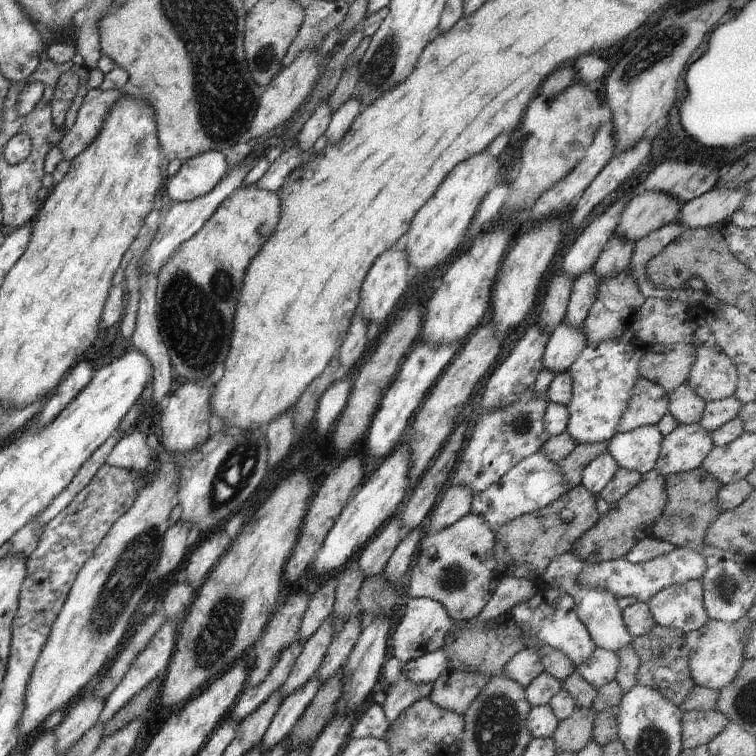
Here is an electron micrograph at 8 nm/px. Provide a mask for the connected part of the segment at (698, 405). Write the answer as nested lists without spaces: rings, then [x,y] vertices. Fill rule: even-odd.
[[[684,383],[676,390],[668,393],[670,402],[669,413],[682,424],[698,424],[700,416],[706,406],[705,400],[696,394],[688,383]]]

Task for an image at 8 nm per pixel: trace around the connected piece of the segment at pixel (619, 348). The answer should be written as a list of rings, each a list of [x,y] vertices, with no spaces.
[[[628,329],[620,338],[587,345],[568,368],[572,377],[572,392],[567,404],[569,419],[566,434],[578,444],[602,444],[616,433],[616,426],[628,408],[628,398],[638,382],[638,366],[647,350],[647,342]]]

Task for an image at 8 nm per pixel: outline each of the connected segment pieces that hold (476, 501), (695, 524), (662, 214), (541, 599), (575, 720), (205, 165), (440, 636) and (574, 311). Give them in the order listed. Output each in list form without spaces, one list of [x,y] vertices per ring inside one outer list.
[[[539,450],[536,454],[527,456],[516,466],[513,466],[502,478],[498,479],[497,484],[488,486],[486,490],[478,492],[478,494],[474,493],[470,513],[484,518],[490,530],[496,532],[514,518],[532,513],[535,510],[541,510],[548,504],[552,504],[554,500],[558,500],[562,494],[568,491],[568,482],[560,474],[558,464],[548,460],[548,456]]]
[[[696,470],[665,477],[667,503],[662,515],[654,524],[653,533],[657,539],[665,540],[676,547],[692,548],[702,552],[706,546],[704,536],[706,529],[721,514],[717,494],[722,484],[706,470]]]
[[[642,190],[622,210],[615,235],[635,243],[650,232],[677,221],[682,205],[664,192]]]
[[[540,585],[538,592],[530,600],[516,604],[509,614],[525,636],[536,636],[540,645],[562,651],[572,660],[572,664],[580,666],[584,660],[592,656],[597,646],[592,642],[584,623],[580,622],[576,616],[575,606],[574,599],[568,594],[556,588],[546,588]]]
[[[576,707],[574,712],[559,721],[552,738],[557,753],[580,752],[593,740],[595,712],[591,708]]]
[[[202,152],[186,160],[170,180],[165,179],[166,192],[176,203],[206,196],[230,168],[223,152]]]
[[[431,598],[410,599],[404,616],[392,634],[392,656],[403,664],[416,660],[425,654],[444,647],[445,640],[453,625],[453,620],[440,602]]]
[[[593,270],[580,274],[573,280],[566,316],[563,322],[572,328],[580,328],[596,300],[599,278]]]

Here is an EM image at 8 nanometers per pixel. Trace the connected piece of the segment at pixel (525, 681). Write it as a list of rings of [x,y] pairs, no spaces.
[[[524,648],[508,661],[502,673],[523,687],[527,687],[534,678],[543,672],[544,667],[540,662],[539,652],[532,648]]]

